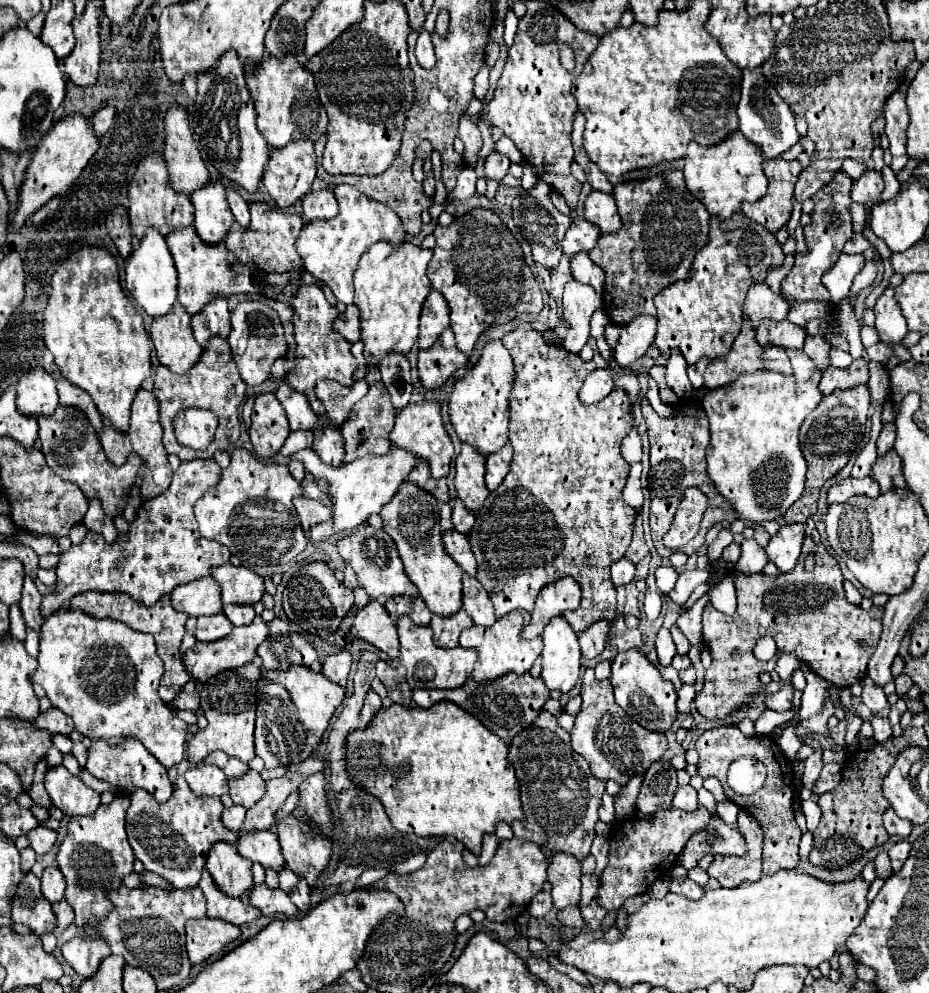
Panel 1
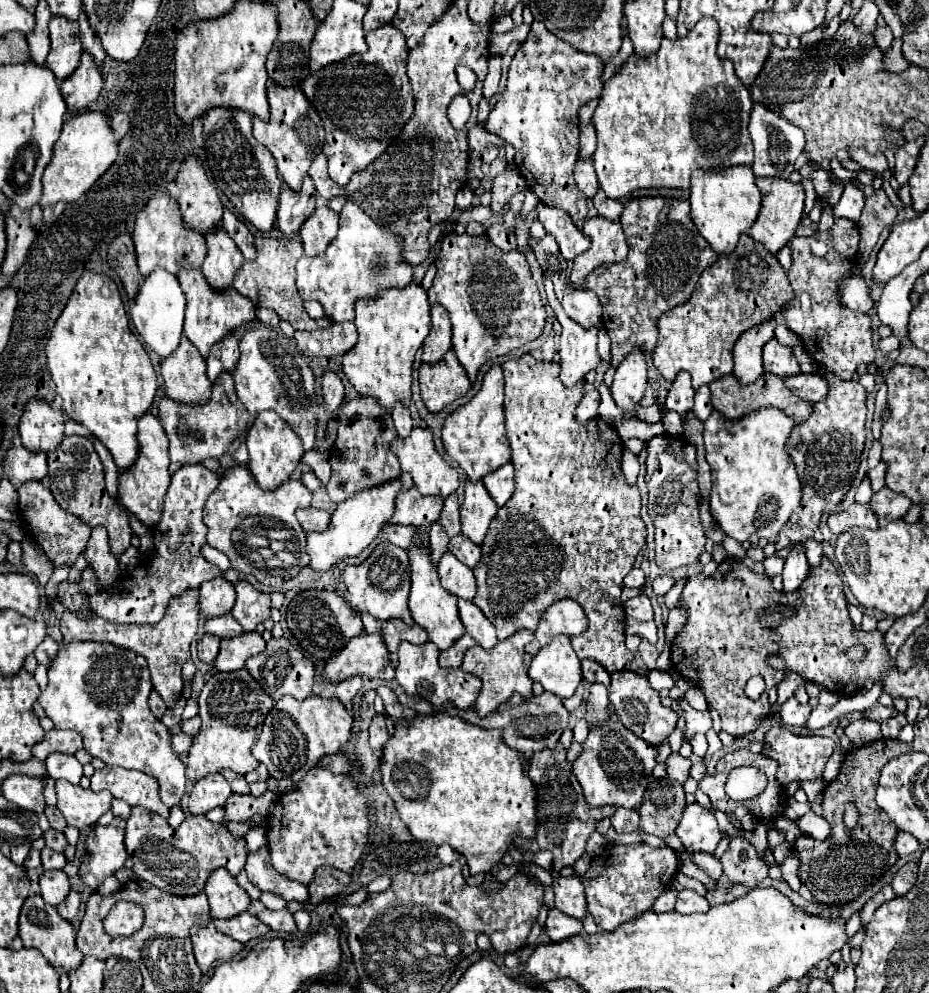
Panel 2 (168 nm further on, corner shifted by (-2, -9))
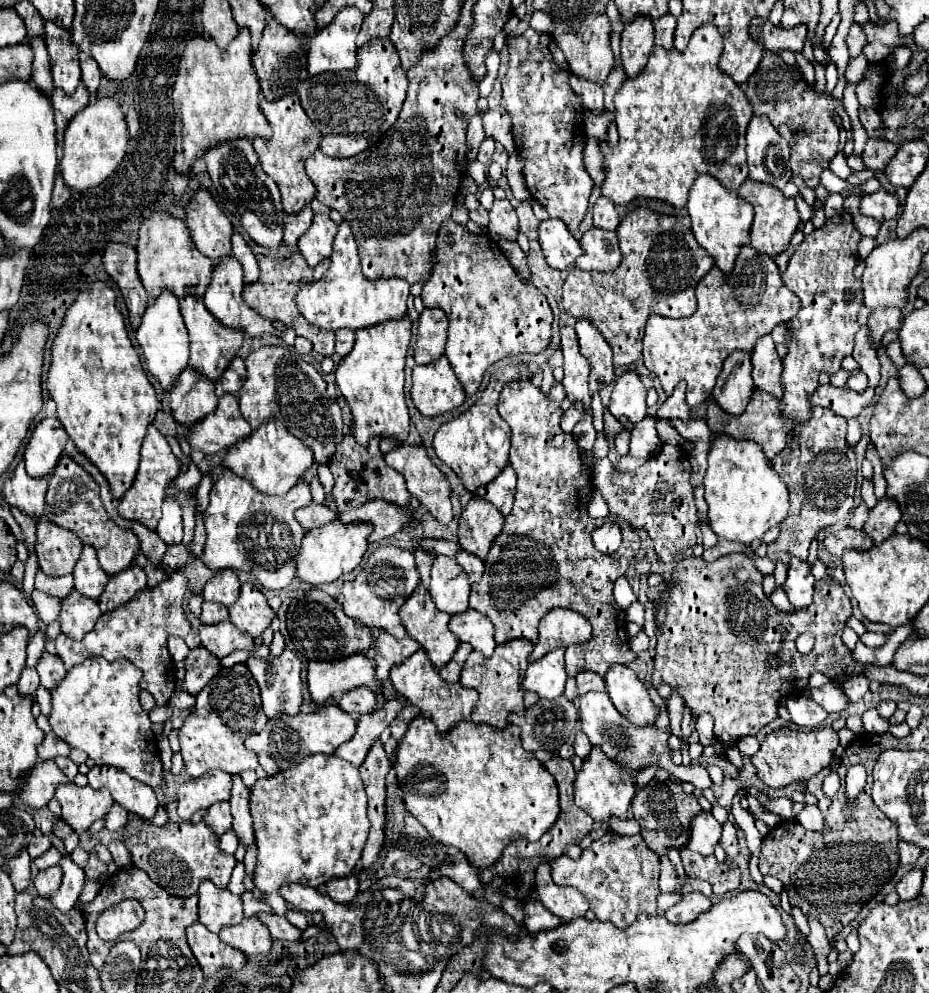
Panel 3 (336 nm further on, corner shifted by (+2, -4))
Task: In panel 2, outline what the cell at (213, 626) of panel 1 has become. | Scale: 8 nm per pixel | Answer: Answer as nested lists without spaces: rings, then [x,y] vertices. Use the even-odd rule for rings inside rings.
[[[201,638],[199,644],[197,644],[199,660],[201,660],[209,670],[213,670],[213,662],[215,662],[217,652],[219,652],[219,640],[221,640],[221,638]]]

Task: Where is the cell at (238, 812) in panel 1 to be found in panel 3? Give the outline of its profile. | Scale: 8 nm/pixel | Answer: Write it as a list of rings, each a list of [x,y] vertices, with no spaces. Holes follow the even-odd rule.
[[[229,831],[229,833],[223,833],[221,837],[219,837],[219,845],[221,845],[221,849],[225,851],[225,853],[235,853],[235,849],[237,849],[237,845],[239,845],[239,841],[237,841],[237,835],[233,833],[233,831]]]

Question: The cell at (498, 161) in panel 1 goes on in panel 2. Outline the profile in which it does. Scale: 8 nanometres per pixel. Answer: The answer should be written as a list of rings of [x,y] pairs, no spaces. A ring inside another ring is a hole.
[[[507,170],[507,172],[499,174],[495,178],[495,184],[491,190],[491,194],[493,194],[491,210],[503,212],[503,208],[511,200],[511,196],[517,192],[525,192],[525,190],[527,190],[527,182],[521,178],[521,174],[517,170]]]

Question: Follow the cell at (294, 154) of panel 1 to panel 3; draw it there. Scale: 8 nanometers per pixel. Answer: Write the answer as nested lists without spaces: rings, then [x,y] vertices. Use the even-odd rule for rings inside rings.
[[[307,205],[305,209],[301,209],[301,213],[287,215],[287,221],[285,221],[285,227],[283,227],[283,239],[285,239],[285,243],[295,245],[297,239],[305,233],[305,229],[309,229],[311,217],[313,217],[311,205]]]

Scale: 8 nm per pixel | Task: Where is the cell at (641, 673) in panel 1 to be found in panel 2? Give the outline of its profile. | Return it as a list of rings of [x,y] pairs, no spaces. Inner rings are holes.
[[[623,670],[623,672],[613,672],[611,674],[611,684],[609,684],[609,700],[611,706],[617,710],[617,716],[625,728],[629,728],[633,734],[649,742],[651,746],[657,746],[667,740],[667,736],[675,730],[677,724],[677,714],[661,704],[659,692],[653,690],[647,682],[645,676]]]

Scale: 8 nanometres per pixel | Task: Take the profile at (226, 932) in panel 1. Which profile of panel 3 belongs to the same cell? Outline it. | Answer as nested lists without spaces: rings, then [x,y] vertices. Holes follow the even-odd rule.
[[[199,921],[187,929],[187,941],[205,977],[215,975],[223,967],[239,971],[245,963],[245,955],[239,949],[225,945],[215,933],[209,933],[209,929],[205,929],[205,925],[201,925]]]

